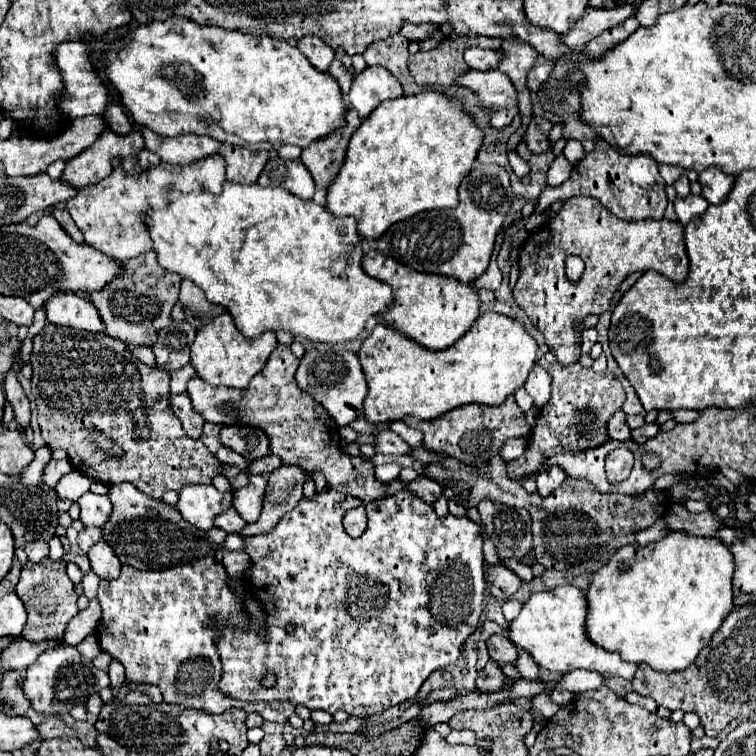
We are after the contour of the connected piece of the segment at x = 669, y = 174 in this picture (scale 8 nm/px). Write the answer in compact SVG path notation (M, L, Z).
M660 164L660 176L664 178L666 184L674 184L674 180L676 180L678 176L682 176L682 174L684 174L684 168L680 168L680 166Z

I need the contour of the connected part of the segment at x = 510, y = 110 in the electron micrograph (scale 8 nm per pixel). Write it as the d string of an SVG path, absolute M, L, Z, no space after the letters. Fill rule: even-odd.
M468 70L466 74L458 76L454 84L468 86L480 94L482 102L490 108L494 128L510 124L518 112L518 92L510 82L510 78L500 70L490 70L490 72Z

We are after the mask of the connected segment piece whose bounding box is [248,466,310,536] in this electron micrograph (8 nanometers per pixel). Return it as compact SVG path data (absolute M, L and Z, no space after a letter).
M282 466L268 476L268 494L264 502L266 508L262 510L260 520L248 526L250 536L274 528L274 524L278 524L286 512L294 510L294 500L302 498L302 486L308 476L310 474L300 466Z

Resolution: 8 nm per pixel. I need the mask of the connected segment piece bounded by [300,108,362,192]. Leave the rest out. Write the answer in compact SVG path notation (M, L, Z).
M348 108L346 122L348 122L346 130L338 130L338 132L326 136L324 140L314 142L306 150L302 150L302 156L300 156L302 164L312 174L316 186L324 192L328 190L332 180L338 176L338 172L346 160L346 150L348 150L350 138L362 120L356 110Z

